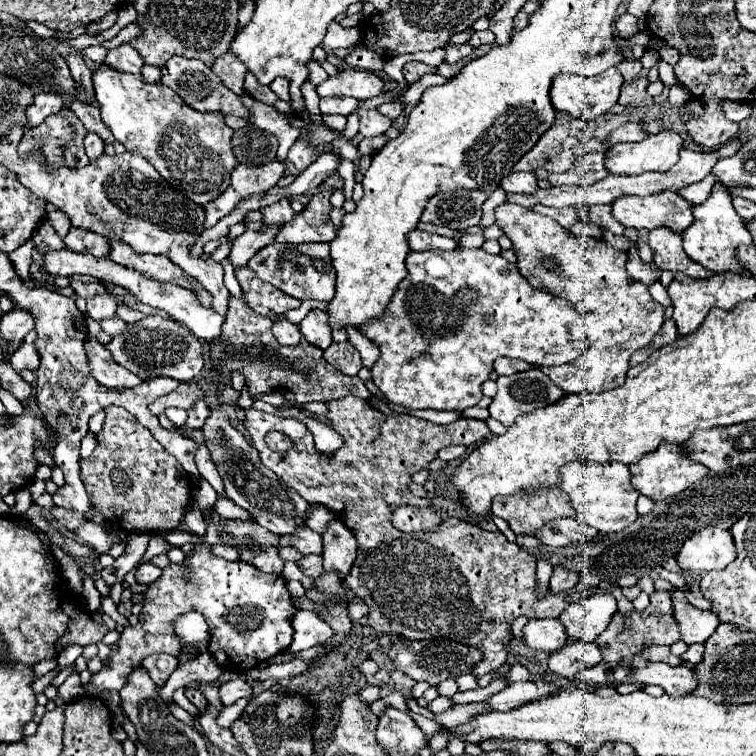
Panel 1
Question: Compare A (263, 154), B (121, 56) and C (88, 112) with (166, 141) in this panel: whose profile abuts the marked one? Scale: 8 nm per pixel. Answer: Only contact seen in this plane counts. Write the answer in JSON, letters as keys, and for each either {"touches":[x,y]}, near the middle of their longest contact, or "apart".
{"A":{"touches":[232,148]},"B":{"touches":[120,71]},"C":{"touches":[104,122]}}

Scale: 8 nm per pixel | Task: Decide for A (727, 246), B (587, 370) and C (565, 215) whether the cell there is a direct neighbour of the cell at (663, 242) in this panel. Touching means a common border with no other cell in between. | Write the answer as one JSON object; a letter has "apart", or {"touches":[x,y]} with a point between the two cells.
{"A":{"touches":[691,257]},"B":"apart","C":"apart"}

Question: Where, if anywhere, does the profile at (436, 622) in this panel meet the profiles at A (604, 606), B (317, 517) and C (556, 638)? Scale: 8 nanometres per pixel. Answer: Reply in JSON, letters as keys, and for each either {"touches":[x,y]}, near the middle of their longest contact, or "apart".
{"A":{"touches":[562,610]},"B":{"touches":[326,507]},"C":{"touches":[544,618]}}

